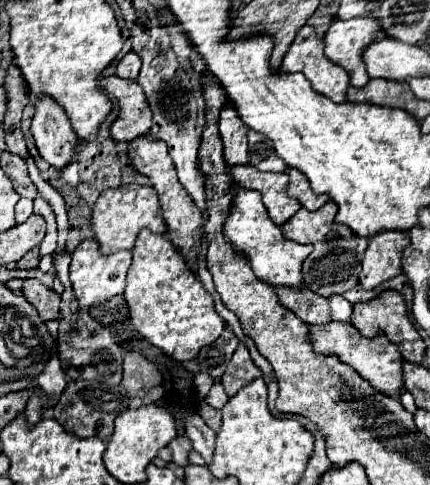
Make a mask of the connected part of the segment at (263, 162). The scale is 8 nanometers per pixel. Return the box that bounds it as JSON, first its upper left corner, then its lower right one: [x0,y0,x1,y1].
[249,131,287,173]

